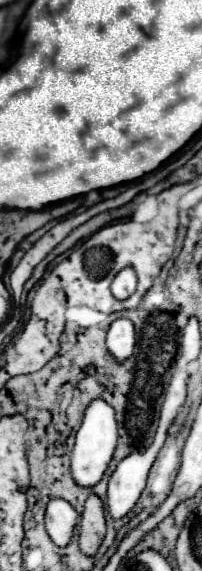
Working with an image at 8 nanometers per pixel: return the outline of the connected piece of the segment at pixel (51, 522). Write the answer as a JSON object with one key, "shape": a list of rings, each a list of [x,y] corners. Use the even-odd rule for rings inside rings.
{"shape":[[[60,498],[50,500],[46,510],[46,530],[56,546],[64,548],[70,544],[76,522],[78,522],[78,512],[66,500]]]}

